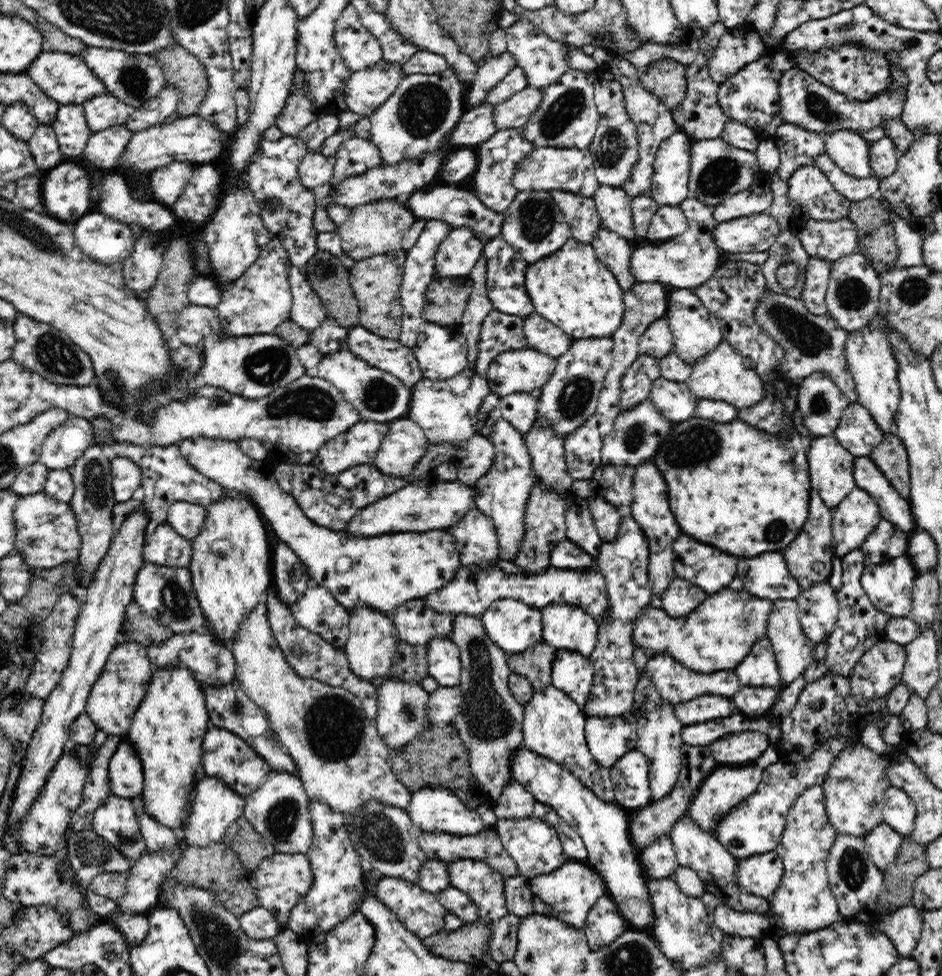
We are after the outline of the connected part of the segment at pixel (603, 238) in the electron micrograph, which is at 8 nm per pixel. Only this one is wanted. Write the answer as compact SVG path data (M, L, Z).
M602 228L591 245L598 260L606 265L606 269L614 273L614 277L624 293L638 283L630 268L630 259L634 250L634 245L630 241Z

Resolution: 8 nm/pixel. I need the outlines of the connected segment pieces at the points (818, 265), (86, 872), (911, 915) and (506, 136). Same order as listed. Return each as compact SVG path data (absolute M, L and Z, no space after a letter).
M810 257L805 268L805 285L802 301L810 313L816 316L827 316L824 296L830 284L833 261Z
M66 826L63 840L70 852L67 857L70 870L75 872L78 885L83 892L89 888L91 881L102 873L128 872L130 864L122 852L107 843L92 828L71 830Z
M914 906L903 907L879 921L875 920L871 927L885 934L901 958L910 957L921 938L924 914Z
M521 128L498 129L486 142L473 147L478 155L478 164L474 174L468 179L470 189L486 209L504 213L517 196L517 188L512 184L513 176L521 162L536 148L526 140Z

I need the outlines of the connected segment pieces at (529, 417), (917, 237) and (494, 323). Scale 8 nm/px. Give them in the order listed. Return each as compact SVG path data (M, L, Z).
M517 392L499 398L495 410L501 418L512 424L522 435L526 435L533 420L537 418L538 401L530 393Z
M891 215L898 245L897 265L904 268L923 264L922 232L917 232L898 215Z
M496 309L488 312L480 324L479 353L472 367L478 374L486 376L486 368L500 352L522 350L528 346L524 331L524 321Z

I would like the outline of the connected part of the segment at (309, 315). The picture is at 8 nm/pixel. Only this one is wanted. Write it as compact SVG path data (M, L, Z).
M289 265L288 278L293 296L290 319L306 330L316 330L328 317L322 301L310 289L299 267Z

